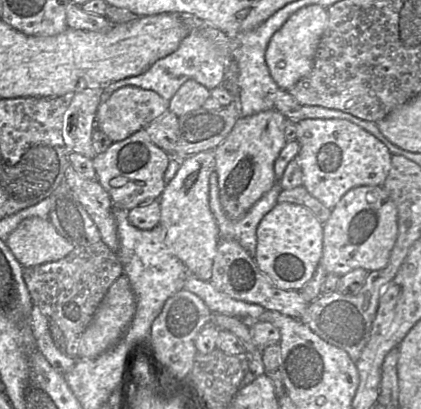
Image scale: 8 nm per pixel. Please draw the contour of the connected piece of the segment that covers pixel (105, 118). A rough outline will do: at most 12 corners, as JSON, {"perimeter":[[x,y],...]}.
{"perimeter":[[126,86],[100,103],[95,127],[112,142],[169,109],[151,90]]}

